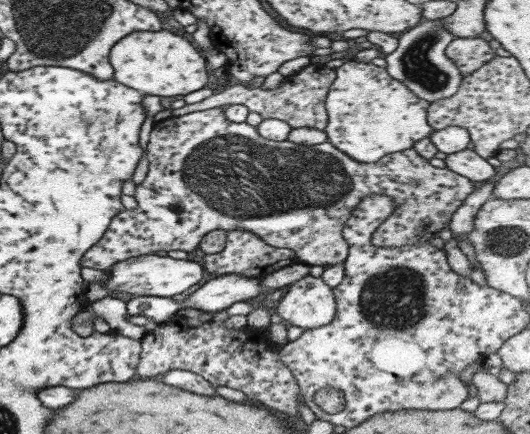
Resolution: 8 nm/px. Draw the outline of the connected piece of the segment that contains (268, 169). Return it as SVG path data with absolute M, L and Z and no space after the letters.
M223 107L156 122L144 140L144 153L149 169L144 181L136 185L134 198L138 205L130 210L124 208L112 219L102 238L82 255L81 268L106 271L129 258L156 255L158 250L192 252L204 235L218 229L251 232L274 248L292 250L297 262L325 267L347 259L349 244L342 229L364 197L382 193L394 199L394 212L373 232L371 242L379 247L401 247L431 243L430 239L438 236L444 225L450 226L454 211L476 189L472 180L448 167L431 165L430 160L421 158L413 148L387 155L372 164L362 163L343 154L328 141L302 145L288 140L266 140L250 122L229 121Z

